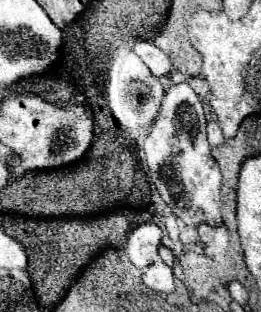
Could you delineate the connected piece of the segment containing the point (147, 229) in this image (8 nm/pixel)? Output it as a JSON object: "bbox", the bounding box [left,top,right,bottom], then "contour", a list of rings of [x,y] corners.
{"bbox":[124,224,162,268],"contour":[[[140,224],[128,234],[128,242],[124,252],[136,268],[146,268],[156,260],[158,244],[162,238],[162,230],[156,224]]]}

